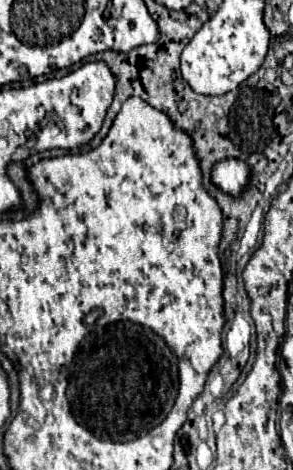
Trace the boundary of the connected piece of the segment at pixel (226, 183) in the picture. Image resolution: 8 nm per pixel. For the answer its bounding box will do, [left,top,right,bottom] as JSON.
[211,158,249,196]

